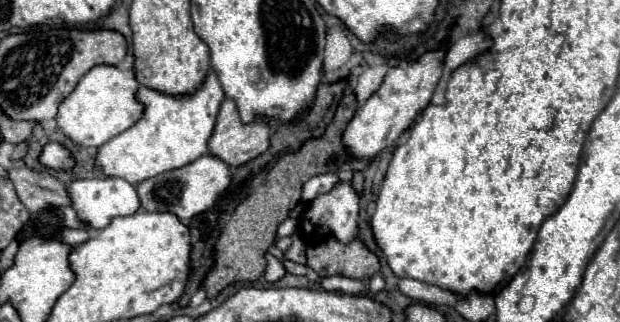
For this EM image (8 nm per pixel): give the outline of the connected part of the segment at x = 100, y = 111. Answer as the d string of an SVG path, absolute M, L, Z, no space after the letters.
M96 65L94 69L90 69L76 85L76 89L60 103L58 107L58 115L56 115L56 123L58 129L78 147L100 147L104 145L108 139L120 135L122 131L126 131L128 127L132 127L140 117L142 117L142 103L138 103L136 99L136 89L138 89L138 81L134 79L134 71L122 71L118 67L110 67L110 65Z

